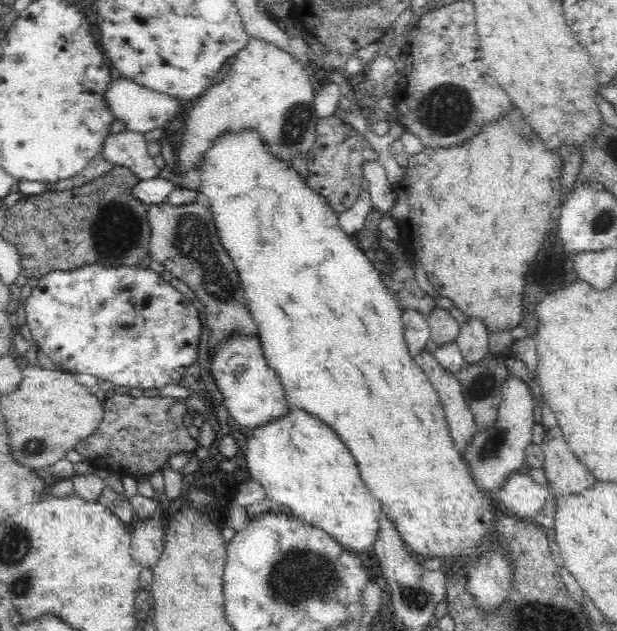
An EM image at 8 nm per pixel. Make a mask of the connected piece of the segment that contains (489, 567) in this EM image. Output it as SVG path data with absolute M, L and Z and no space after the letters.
M242 130L238 133L221 135L209 147L202 160L203 162L200 162L198 166L199 178L201 178L199 196L209 205L215 219L219 240L237 266L237 272L239 272L239 278L241 278L241 284L245 290L245 302L259 330L257 337L263 349L263 358L280 380L290 408L315 415L317 419L335 430L335 434L345 442L345 446L349 448L349 452L353 454L353 458L359 466L359 474L361 474L363 482L367 485L370 493L381 503L382 513L394 525L399 537L412 556L429 555L430 558L440 559L443 563L442 569L448 571L448 575L464 572L469 597L474 599L477 609L481 609L483 613L492 613L501 608L501 604L509 598L509 594L515 588L513 580L515 567L513 567L513 561L509 559L509 555L505 555L505 548L502 549L499 545L494 546L492 543L494 524L496 523L495 507L493 507L495 498L479 490L470 475L464 456L460 451L455 450L457 446L453 437L450 436L444 408L437 391L407 350L402 310L399 309L398 304L393 300L393 295L381 281L372 261L339 227L338 213L325 203L325 199L310 190L306 186L306 180L301 178L294 169L289 168L287 163L275 160L267 152L267 148L261 143L259 135L257 135L257 131Z

